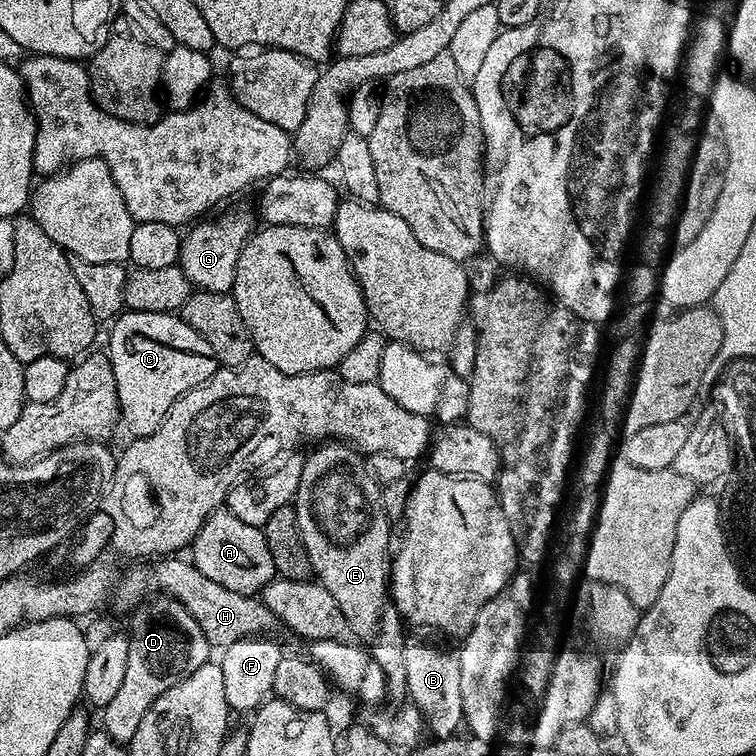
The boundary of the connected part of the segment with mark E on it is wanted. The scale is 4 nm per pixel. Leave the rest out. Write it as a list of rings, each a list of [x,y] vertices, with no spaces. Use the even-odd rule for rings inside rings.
[[[324,442],[316,448],[312,453],[304,456],[304,465],[302,466],[302,482],[298,482],[298,490],[294,507],[296,509],[296,517],[298,518],[298,530],[302,538],[302,546],[306,546],[306,554],[310,558],[310,566],[312,567],[312,575],[326,590],[330,590],[334,602],[338,602],[342,615],[345,616],[346,622],[350,622],[350,628],[354,630],[356,640],[369,652],[374,658],[374,662],[378,662],[378,666],[382,666],[382,674],[386,678],[386,686],[388,687],[387,699],[400,700],[396,702],[404,702],[408,700],[408,687],[406,686],[406,646],[408,640],[404,636],[405,621],[400,615],[400,611],[396,608],[396,603],[392,601],[392,593],[390,591],[390,545],[394,540],[394,528],[390,523],[384,503],[380,497],[382,488],[376,483],[374,477],[368,472],[368,465],[365,457],[357,452],[355,447],[349,446],[343,442]]]

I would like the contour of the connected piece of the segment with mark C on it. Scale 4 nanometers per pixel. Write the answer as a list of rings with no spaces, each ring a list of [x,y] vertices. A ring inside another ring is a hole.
[[[129,312],[120,313],[111,321],[112,333],[108,336],[106,355],[114,370],[114,382],[118,390],[120,403],[120,420],[132,431],[133,437],[149,436],[162,426],[170,406],[182,398],[190,390],[194,390],[202,382],[206,382],[216,372],[218,367],[214,350],[210,350],[210,342],[198,334],[180,319],[179,315],[171,312]]]

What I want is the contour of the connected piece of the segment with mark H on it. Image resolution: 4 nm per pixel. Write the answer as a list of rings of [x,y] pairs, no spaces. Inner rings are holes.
[[[160,558],[149,568],[132,568],[124,577],[115,581],[110,597],[111,607],[116,607],[124,614],[131,613],[132,609],[143,604],[153,594],[163,594],[172,596],[202,626],[202,634],[206,634],[209,645],[213,649],[223,650],[234,646],[234,642],[245,640],[251,636],[262,636],[272,634],[275,628],[281,627],[280,620],[271,610],[265,606],[263,599],[246,594],[234,594],[234,590],[226,590],[226,586],[218,586],[214,578],[206,578],[202,570],[198,570],[196,565],[187,559],[180,558]]]

